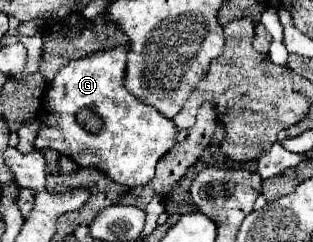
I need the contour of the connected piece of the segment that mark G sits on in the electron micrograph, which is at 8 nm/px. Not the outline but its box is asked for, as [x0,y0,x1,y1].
[35,47,177,187]

